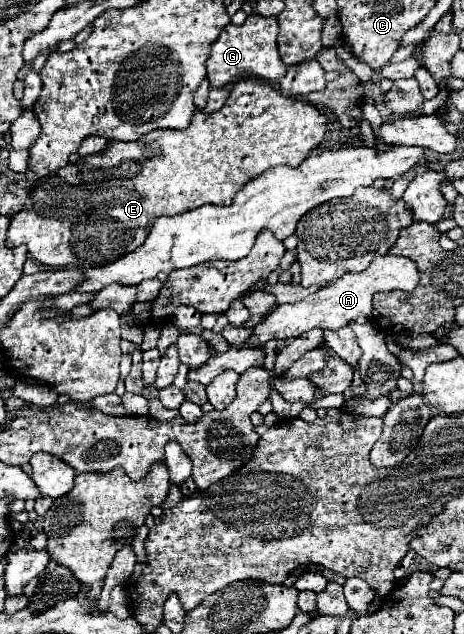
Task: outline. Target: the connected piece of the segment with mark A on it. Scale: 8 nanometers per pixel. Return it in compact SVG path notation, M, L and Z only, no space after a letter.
M383 255L377 257L367 271L363 273L347 273L343 275L343 279L337 279L335 283L319 289L317 293L297 301L297 303L285 303L285 305L277 305L273 307L271 313L265 315L265 319L253 329L253 337L251 341L245 343L245 347L265 347L265 343L273 337L277 339L295 339L305 331L311 331L313 327L319 329L341 329L345 327L349 321L357 321L357 323L369 323L369 305L371 305L371 297L377 291L413 291L419 283L419 271L417 265L401 255Z

